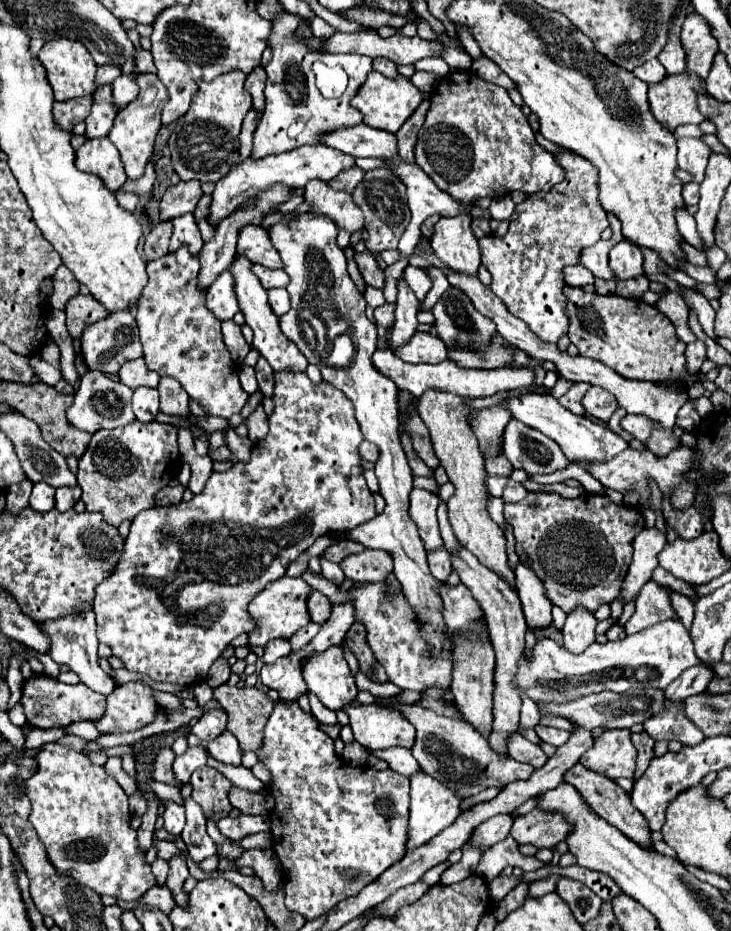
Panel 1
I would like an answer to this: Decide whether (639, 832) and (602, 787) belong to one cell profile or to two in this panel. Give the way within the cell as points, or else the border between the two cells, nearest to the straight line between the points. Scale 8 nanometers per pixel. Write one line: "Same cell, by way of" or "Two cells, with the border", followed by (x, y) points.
Same cell, by way of (623, 826)

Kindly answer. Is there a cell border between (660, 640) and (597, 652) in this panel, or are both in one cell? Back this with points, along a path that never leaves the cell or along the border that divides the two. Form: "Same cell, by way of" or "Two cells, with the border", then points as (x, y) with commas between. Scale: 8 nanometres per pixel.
Same cell, by way of (629, 652)

